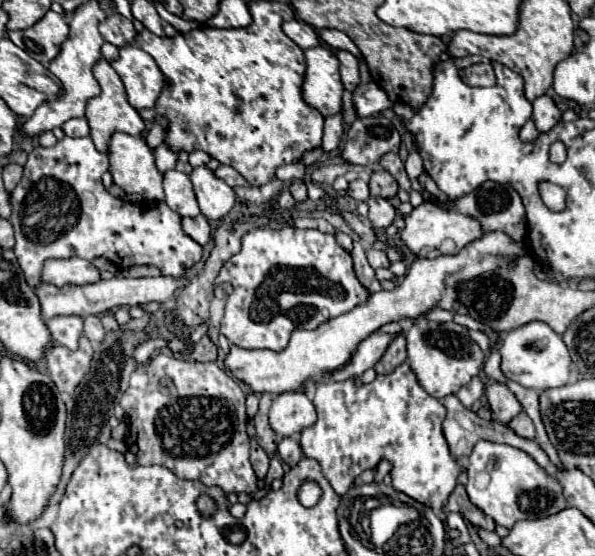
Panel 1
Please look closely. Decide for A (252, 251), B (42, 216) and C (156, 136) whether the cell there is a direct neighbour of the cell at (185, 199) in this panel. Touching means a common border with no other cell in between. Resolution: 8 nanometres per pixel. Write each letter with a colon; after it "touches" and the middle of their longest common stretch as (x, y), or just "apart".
A: apart
B: touches (171, 209)
C: apart

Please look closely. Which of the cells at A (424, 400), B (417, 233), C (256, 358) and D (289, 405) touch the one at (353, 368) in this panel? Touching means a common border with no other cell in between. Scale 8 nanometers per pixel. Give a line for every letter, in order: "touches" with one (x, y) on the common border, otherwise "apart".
A: touches (341, 380)
B: apart
C: touches (361, 342)
D: apart

